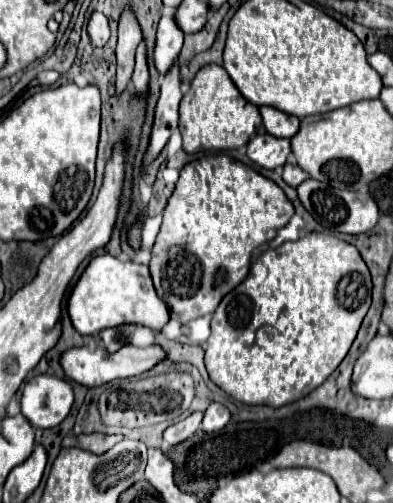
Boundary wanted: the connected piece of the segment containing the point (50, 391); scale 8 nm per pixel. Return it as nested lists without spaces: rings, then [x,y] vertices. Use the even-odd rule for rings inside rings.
[[[40,374],[24,386],[22,414],[34,428],[54,428],[70,412],[74,394],[68,382]]]

